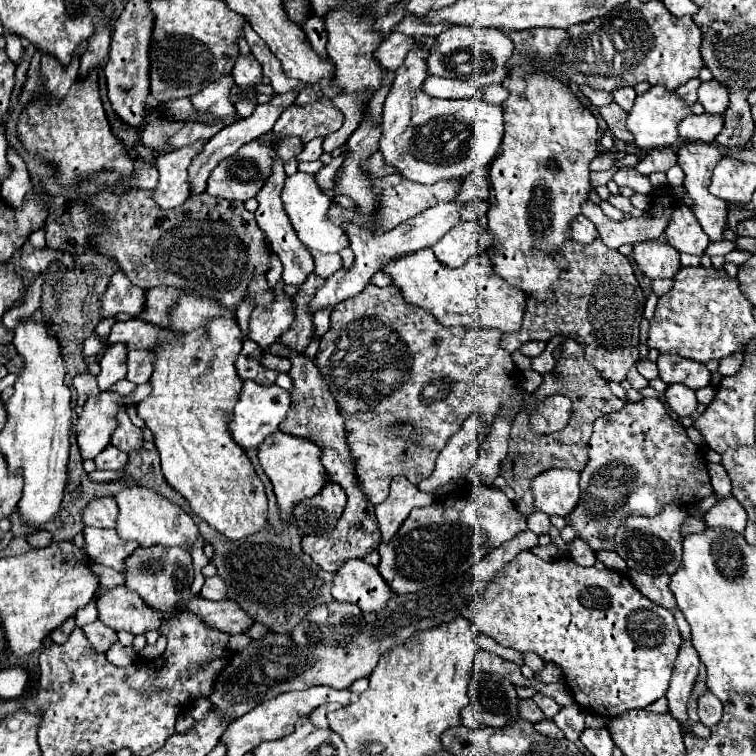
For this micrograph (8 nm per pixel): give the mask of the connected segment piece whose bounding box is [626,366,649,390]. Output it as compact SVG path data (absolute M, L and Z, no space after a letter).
M636 366L629 370L626 380L636 390L643 389L649 385L649 382L637 371Z

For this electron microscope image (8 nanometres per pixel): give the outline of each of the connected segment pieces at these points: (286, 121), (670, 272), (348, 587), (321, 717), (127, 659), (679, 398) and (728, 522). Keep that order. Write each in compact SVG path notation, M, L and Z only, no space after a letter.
M319 99L309 105L291 105L281 113L273 131L279 137L299 137L303 143L315 137L327 137L343 125L343 113L331 99Z
M643 241L633 247L639 271L649 279L673 279L681 269L679 253L663 241Z
M349 559L335 573L331 595L337 601L355 603L363 613L381 611L385 601L393 591L385 585L385 579L379 577L379 571L373 565L367 565L363 559Z
M321 705L321 707L313 709L313 713L309 713L309 719L311 719L317 727L325 727L325 729L327 729L327 727L329 727L327 717L325 717L325 715L327 715L327 709L329 709L327 705Z
M117 643L113 649L109 649L109 653L105 653L107 655L107 659L113 663L113 665L117 665L117 667L127 667L127 665L131 665L133 661L135 661L135 657L137 657L137 653L133 651L133 647L123 647L121 643Z
M669 385L669 391L665 391L665 401L669 397L669 407L679 415L679 417L689 417L697 409L697 399L693 389L685 389L685 385Z
M723 497L717 501L717 505L713 505L707 511L705 521L709 527L729 527L737 533L743 533L747 523L747 513L735 497Z

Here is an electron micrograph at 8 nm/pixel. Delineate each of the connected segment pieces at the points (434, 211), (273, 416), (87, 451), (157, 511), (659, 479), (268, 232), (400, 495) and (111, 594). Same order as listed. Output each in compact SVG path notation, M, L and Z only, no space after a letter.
M453 201L435 205L435 207L419 213L417 217L397 225L395 229L391 229L391 231L387 231L383 235L365 233L363 229L357 229L355 225L351 229L347 229L349 243L351 243L351 249L355 253L355 263L351 267L347 267L347 269L335 271L331 277L327 277L325 285L315 293L315 297L309 303L310 312L315 313L317 310L327 307L334 309L341 301L359 295L371 283L371 277L377 271L381 271L389 261L395 261L395 259L405 257L409 253L415 253L419 249L433 247L439 241L441 235L445 235L451 227L455 227L459 223L459 209L461 209L461 203L453 203Z
M254 381L243 382L239 403L233 407L233 413L229 415L229 433L235 439L237 445L243 449L255 449L269 433L277 431L277 425L285 419L285 413L289 411L289 393L276 384L269 387L258 385Z
M111 391L87 399L75 425L75 439L83 459L95 459L109 445L117 409L121 409L121 405L117 403L117 395Z
M131 485L125 489L119 489L113 495L117 507L119 507L119 515L117 515L117 535L123 537L125 541L137 541L141 547L149 547L149 545L185 545L185 549L191 549L193 541L199 535L197 525L193 523L193 519L173 501L169 501L167 497L163 497L161 493L155 493L147 487L139 487L139 485Z
M643 399L595 421L589 461L581 471L581 499L569 515L569 523L593 551L611 551L617 525L625 517L655 515L667 503L691 507L711 495L715 493L701 447L687 437L679 421L667 415L659 399Z
M273 157L273 165L271 165L271 175L265 181L265 185L261 187L261 191L257 193L257 201L259 207L255 211L255 219L257 225L261 227L261 231L265 233L265 237L271 241L273 251L277 253L277 257L283 263L283 283L287 285L303 285L305 279L313 273L315 265L313 265L313 257L307 251L305 245L301 245L299 237L293 233L293 225L289 225L289 217L285 217L285 211L281 209L281 185L285 183L285 171L283 171L283 161L279 157Z
M405 477L393 479L389 497L375 507L377 525L381 531L381 541L389 543L389 539L397 533L397 529L403 525L403 521L409 517L411 509L415 507L427 507L435 501L431 493L419 491L413 483L405 481Z
M117 587L117 589L107 589L99 593L97 599L97 609L99 609L99 619L109 625L115 631L129 631L133 635L145 635L147 631L161 631L161 623L165 619L173 619L177 613L173 615L165 615L159 611L153 611L137 593L129 591L127 587Z

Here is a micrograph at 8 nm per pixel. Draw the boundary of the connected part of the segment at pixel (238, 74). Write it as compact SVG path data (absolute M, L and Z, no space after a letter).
M241 55L237 57L235 65L233 65L233 79L237 85L241 85L245 89L243 95L253 93L255 83L259 83L263 77L261 73L261 65L257 65L257 61L253 61L253 55Z

